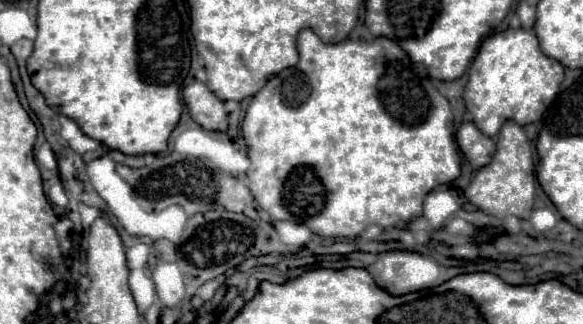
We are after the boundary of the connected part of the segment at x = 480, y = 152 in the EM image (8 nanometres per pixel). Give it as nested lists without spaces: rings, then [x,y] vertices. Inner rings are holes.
[[[463,123],[459,127],[457,145],[473,169],[485,167],[495,153],[495,141],[485,137],[473,123]]]

